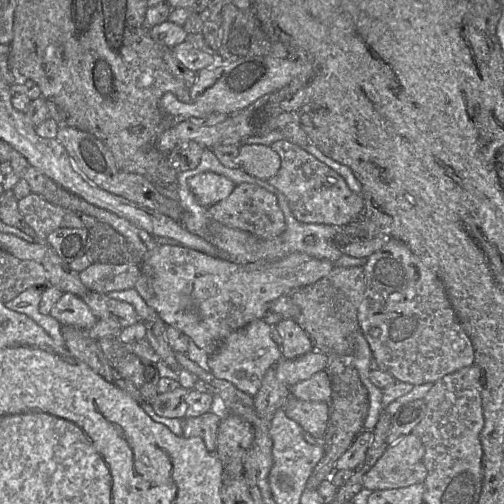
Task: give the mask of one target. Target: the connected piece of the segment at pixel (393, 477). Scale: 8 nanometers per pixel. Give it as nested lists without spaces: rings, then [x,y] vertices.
[[[410,433],[386,448],[363,476],[362,487],[376,491],[424,483],[427,477],[424,455],[420,438]]]

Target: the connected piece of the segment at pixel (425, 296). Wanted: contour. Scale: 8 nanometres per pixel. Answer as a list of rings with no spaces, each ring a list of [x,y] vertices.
[[[386,239],[383,247],[371,254],[364,264],[365,291],[358,309],[359,328],[372,351],[376,367],[389,373],[396,381],[410,383],[413,386],[425,383],[435,383],[444,376],[474,364],[474,349],[472,343],[458,322],[456,314],[447,298],[445,288],[437,275],[427,268],[401,241]]]

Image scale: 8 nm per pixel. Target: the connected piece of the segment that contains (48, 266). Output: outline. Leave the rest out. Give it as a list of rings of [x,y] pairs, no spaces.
[[[47,248],[41,264],[46,271],[50,286],[59,289],[62,293],[72,293],[78,297],[84,297],[89,292],[79,277],[80,272],[71,270],[53,249]]]

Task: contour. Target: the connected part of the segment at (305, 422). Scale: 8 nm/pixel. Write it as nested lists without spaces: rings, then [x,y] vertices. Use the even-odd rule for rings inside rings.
[[[290,395],[282,409],[286,416],[298,423],[305,432],[316,439],[324,438],[329,420],[328,403],[303,401]]]

